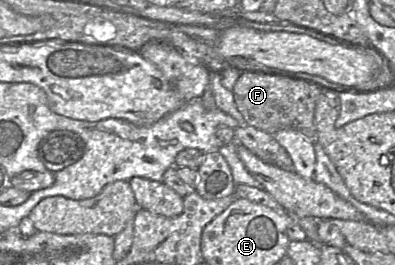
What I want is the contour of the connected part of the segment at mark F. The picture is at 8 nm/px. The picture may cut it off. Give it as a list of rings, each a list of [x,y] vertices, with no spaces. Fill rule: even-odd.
[[[244,73],[239,74],[232,93],[236,108],[242,115],[245,125],[253,126],[271,135],[284,129],[295,130],[314,144],[318,141],[318,135],[314,125],[315,107],[319,97],[325,90],[327,88],[313,80],[295,80],[279,76]]]

